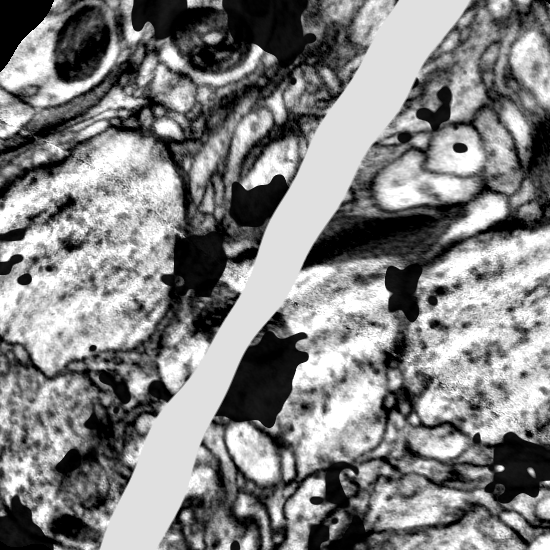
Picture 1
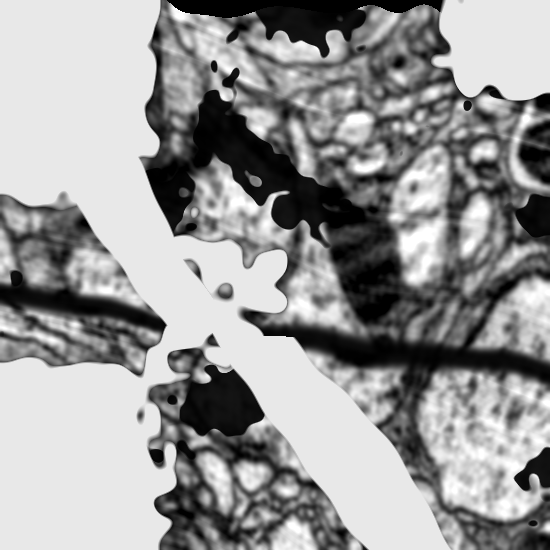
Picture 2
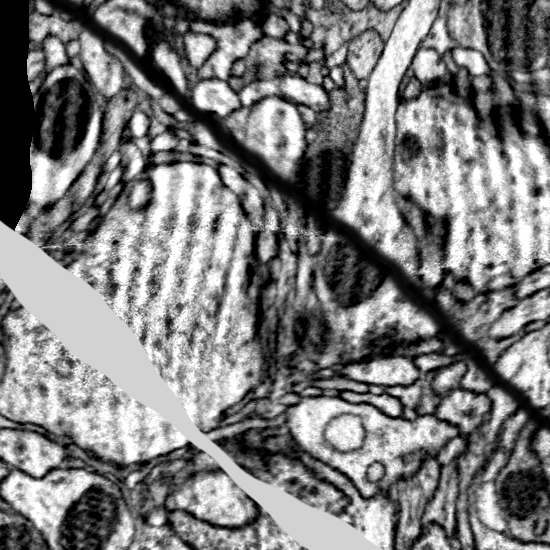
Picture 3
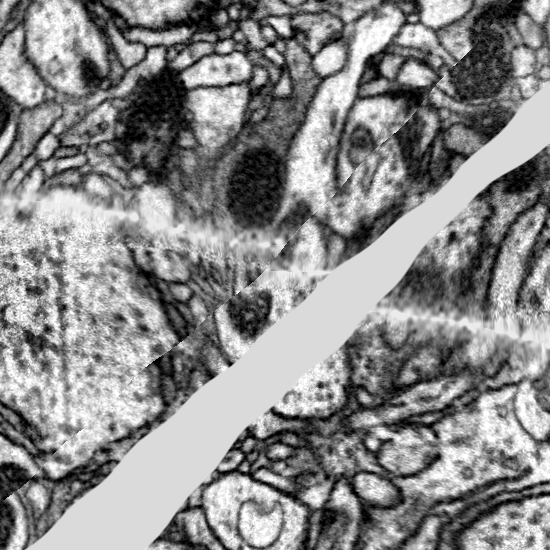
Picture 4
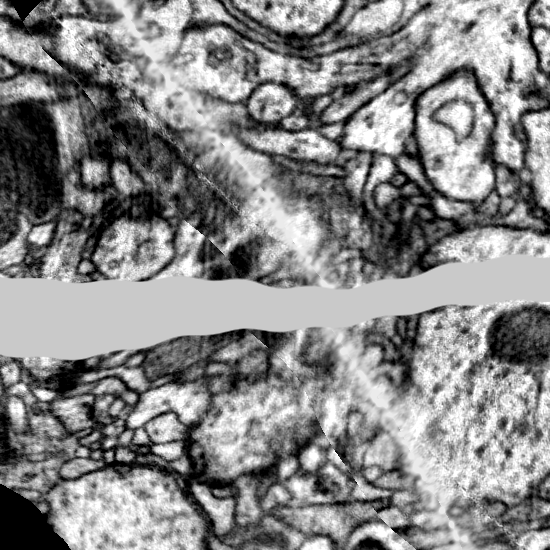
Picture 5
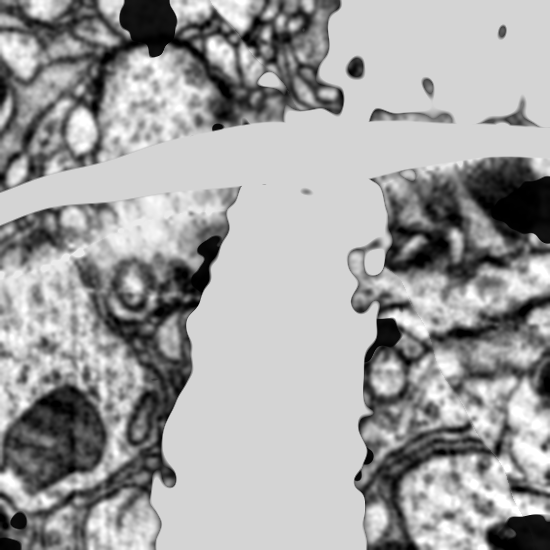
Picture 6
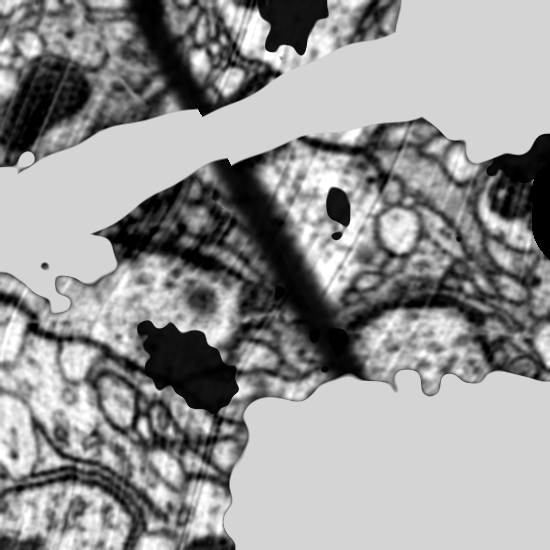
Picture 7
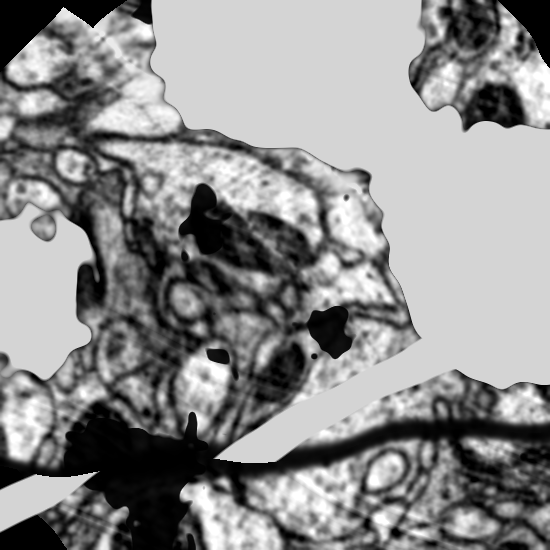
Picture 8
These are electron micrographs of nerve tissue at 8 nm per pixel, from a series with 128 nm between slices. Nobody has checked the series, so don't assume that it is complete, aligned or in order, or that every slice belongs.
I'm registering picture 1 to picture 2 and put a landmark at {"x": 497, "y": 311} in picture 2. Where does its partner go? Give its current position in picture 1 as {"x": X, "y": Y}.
{"x": 180, "y": 194}

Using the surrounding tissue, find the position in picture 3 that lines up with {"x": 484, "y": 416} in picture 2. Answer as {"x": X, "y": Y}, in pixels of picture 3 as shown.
{"x": 193, "y": 354}

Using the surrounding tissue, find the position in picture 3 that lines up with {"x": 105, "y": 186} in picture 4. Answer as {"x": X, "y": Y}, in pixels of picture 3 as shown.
{"x": 207, "y": 161}

